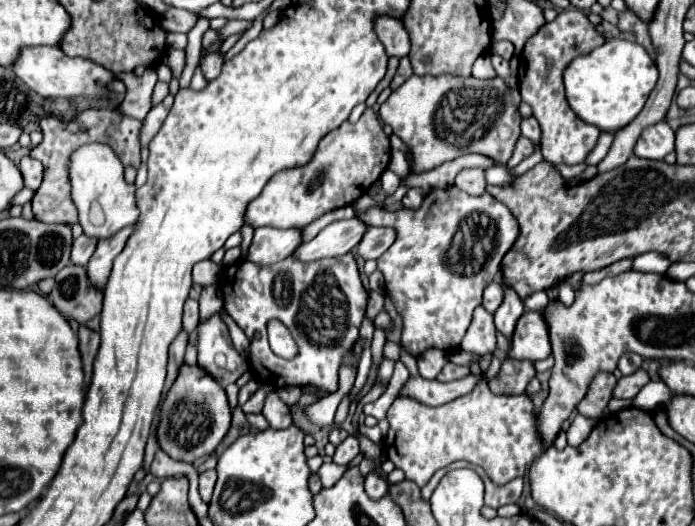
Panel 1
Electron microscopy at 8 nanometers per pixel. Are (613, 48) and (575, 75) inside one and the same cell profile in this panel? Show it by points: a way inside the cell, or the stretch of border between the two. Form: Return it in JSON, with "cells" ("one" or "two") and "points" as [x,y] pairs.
{"cells":"one","points":[[600,68]]}

